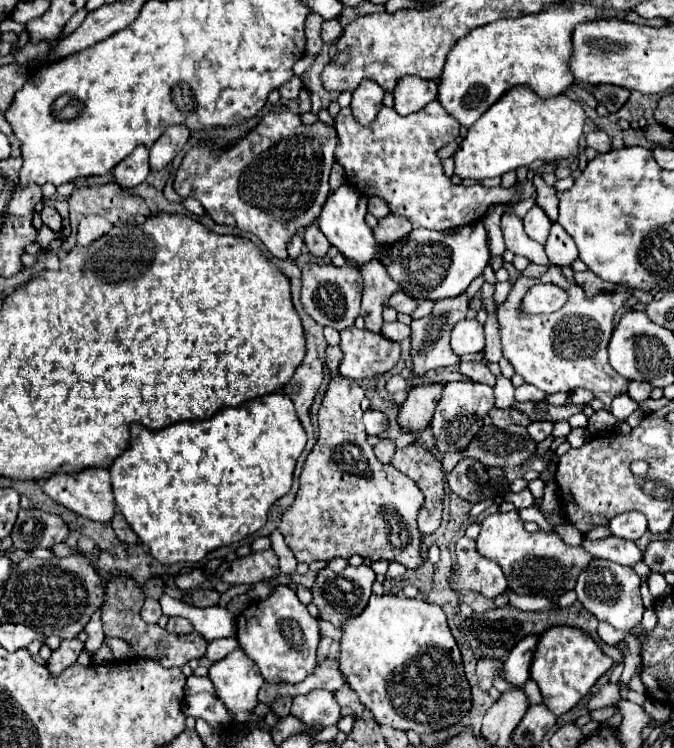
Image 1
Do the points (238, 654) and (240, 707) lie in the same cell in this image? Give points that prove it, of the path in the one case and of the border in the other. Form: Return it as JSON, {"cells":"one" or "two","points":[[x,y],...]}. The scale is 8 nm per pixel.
{"cells":"one","points":[[236,681]]}

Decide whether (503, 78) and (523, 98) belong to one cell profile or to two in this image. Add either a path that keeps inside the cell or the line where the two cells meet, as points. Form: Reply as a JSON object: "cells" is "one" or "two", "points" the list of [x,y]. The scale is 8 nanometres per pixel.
{"cells":"two","points":[[484,115],[484,112],[487,112],[488,108],[491,108],[510,88],[528,87],[540,98],[556,97],[563,93]]}

